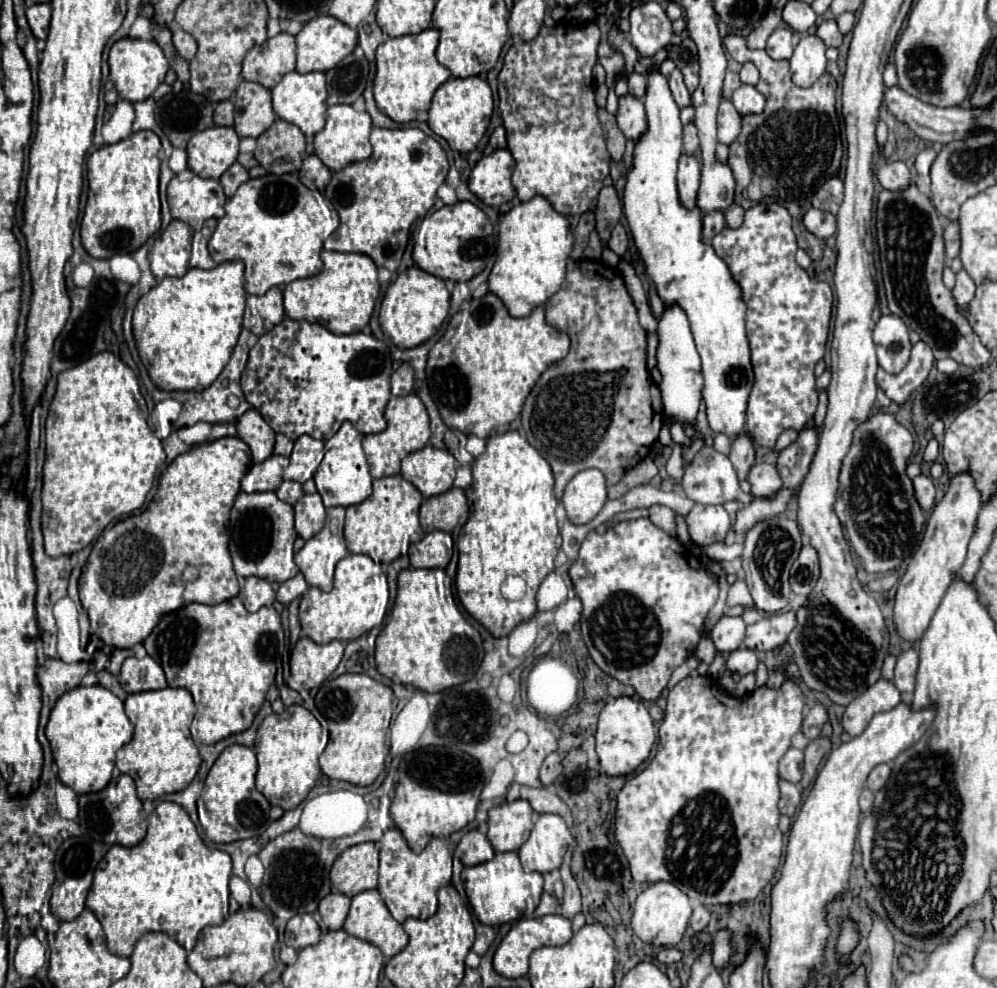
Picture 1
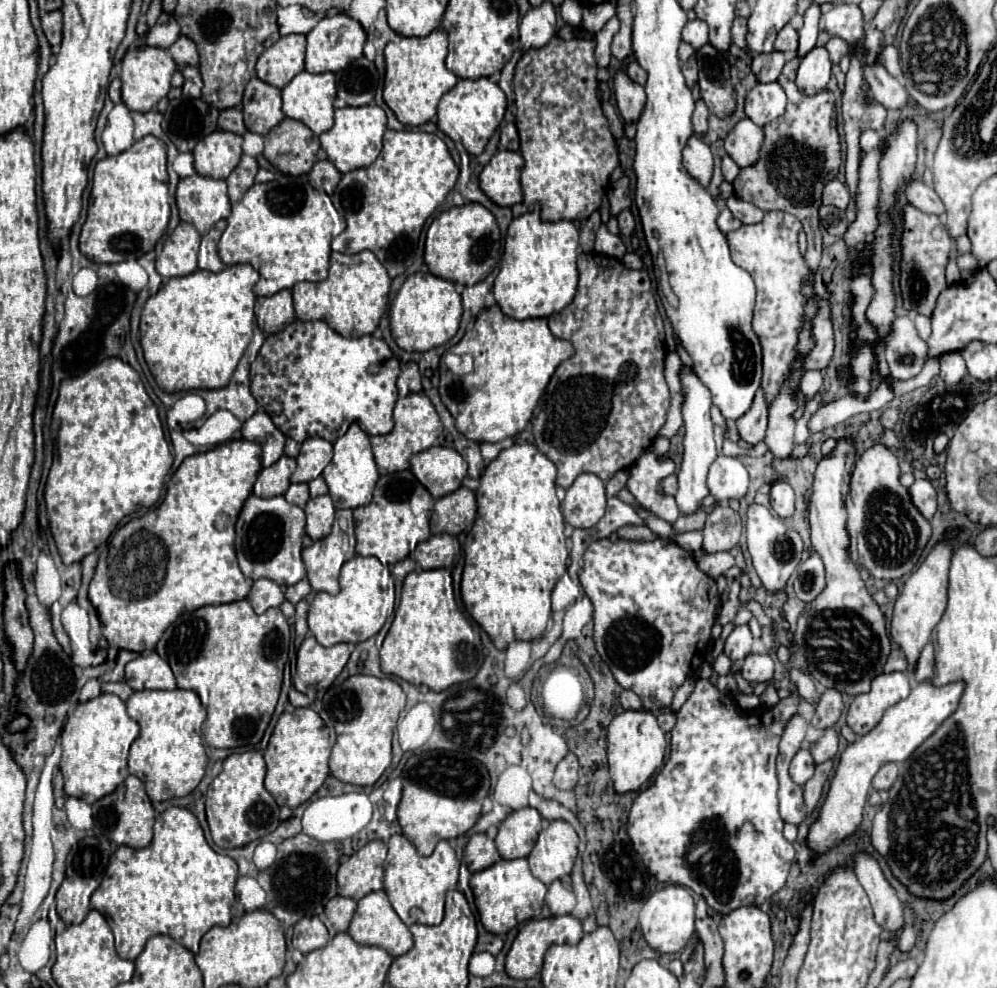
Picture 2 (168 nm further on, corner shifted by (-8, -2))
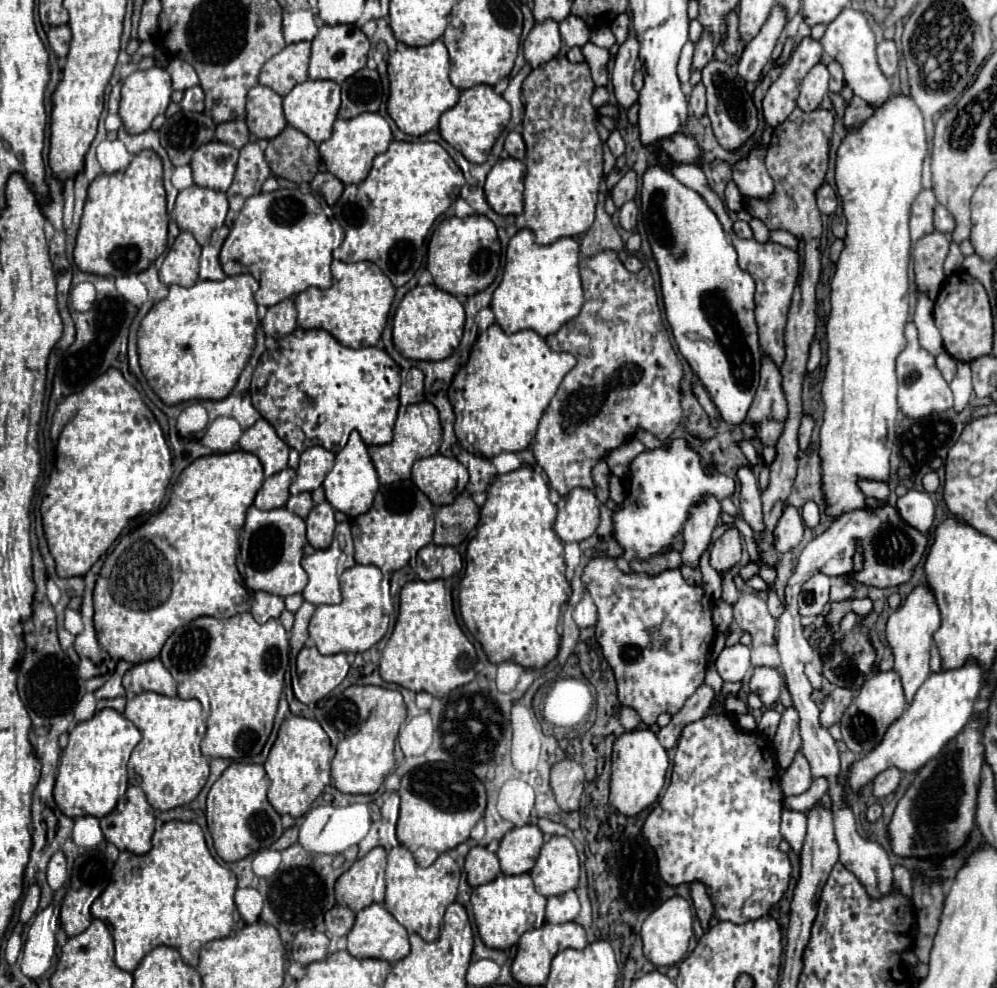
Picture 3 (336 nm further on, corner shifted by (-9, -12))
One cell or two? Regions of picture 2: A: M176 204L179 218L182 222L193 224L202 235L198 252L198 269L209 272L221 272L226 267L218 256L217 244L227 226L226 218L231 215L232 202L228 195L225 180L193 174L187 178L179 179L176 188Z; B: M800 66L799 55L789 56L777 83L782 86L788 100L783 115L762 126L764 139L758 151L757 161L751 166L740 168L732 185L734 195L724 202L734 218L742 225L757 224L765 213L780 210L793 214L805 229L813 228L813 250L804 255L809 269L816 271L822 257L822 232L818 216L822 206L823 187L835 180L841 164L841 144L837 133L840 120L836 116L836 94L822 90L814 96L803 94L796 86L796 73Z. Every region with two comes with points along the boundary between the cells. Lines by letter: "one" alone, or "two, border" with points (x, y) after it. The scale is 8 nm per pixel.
A: two, border (225, 219), (219, 219), (202, 235)
B: two, border (733, 195), (754, 203), (766, 212)

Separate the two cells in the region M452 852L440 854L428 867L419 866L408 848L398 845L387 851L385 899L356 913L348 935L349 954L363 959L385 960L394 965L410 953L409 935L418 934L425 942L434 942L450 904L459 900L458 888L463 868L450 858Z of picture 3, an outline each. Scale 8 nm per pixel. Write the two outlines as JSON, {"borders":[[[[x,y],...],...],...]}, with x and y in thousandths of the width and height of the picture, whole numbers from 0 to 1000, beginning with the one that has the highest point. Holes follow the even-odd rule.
{"borders":[[[[399,855],[388,861],[386,910],[384,916],[409,945],[419,945],[426,953],[435,953],[451,915],[460,911],[459,899],[464,879],[451,868],[453,862],[441,864],[429,878],[420,877],[409,858]]],[[[384,914],[371,915],[357,924],[355,937],[348,946],[348,963],[360,972],[386,972],[391,977],[395,977],[399,972],[407,970],[412,962],[409,942],[385,919]]]]}

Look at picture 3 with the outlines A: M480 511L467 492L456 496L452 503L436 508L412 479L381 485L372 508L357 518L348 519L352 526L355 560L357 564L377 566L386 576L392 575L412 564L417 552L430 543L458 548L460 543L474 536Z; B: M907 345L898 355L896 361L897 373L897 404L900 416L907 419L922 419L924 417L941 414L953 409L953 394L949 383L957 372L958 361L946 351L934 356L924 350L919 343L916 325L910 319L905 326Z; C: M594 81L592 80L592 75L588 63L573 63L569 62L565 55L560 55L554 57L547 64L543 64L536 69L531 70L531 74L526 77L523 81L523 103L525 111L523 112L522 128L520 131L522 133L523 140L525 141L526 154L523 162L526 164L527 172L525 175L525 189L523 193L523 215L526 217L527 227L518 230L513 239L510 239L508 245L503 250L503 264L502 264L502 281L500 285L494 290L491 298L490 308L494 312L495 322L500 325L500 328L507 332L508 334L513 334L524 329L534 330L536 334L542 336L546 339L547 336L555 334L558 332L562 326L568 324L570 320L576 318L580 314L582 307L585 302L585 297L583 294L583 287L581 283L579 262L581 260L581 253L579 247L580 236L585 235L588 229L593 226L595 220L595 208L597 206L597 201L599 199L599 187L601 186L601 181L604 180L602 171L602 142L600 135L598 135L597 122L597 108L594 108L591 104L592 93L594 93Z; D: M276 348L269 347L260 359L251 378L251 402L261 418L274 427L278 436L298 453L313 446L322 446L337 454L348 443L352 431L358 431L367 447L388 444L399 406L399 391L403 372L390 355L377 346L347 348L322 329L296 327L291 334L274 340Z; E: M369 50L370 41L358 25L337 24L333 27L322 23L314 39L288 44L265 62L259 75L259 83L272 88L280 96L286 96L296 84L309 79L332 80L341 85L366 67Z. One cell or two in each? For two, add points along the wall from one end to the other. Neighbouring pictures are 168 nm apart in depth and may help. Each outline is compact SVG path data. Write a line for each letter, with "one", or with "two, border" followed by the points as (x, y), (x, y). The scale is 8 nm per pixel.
A: two, border (436, 508), (434, 510), (432, 532), (433, 542)
B: two, border (936, 357), (935, 364), (941, 376), (948, 383)
C: two, border (527, 226), (534, 238), (544, 245), (564, 236), (574, 236), (577, 238)
D: one
E: two, border (311, 41), (307, 67), (309, 78)

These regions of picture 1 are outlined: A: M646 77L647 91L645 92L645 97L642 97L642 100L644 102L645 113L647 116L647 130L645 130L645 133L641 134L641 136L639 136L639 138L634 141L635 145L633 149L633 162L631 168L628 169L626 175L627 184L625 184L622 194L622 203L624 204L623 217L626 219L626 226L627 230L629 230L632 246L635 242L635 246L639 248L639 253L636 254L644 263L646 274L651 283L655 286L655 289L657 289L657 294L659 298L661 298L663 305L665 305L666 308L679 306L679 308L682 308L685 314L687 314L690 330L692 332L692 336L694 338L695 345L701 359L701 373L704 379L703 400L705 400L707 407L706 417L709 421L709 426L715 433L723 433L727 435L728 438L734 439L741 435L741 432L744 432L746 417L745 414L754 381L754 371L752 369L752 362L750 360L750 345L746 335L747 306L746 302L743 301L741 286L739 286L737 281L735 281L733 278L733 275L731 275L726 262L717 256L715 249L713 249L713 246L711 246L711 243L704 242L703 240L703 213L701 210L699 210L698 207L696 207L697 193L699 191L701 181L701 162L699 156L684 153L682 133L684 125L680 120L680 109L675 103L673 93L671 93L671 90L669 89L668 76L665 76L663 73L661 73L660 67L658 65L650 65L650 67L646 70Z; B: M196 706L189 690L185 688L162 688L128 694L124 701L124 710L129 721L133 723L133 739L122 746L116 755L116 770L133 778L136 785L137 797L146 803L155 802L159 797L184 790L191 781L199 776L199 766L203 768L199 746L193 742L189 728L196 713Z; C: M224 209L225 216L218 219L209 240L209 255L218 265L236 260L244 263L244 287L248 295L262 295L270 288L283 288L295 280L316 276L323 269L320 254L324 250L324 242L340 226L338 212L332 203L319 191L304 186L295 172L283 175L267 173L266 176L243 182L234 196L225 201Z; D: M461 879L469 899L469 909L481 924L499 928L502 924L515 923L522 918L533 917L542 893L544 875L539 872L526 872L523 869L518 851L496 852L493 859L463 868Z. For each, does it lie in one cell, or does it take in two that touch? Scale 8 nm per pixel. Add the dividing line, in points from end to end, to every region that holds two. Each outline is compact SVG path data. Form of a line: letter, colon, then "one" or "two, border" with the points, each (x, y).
A: two, border (683, 153), (677, 160), (675, 177), (678, 196), (686, 207), (695, 207)
B: one
C: one
D: one

